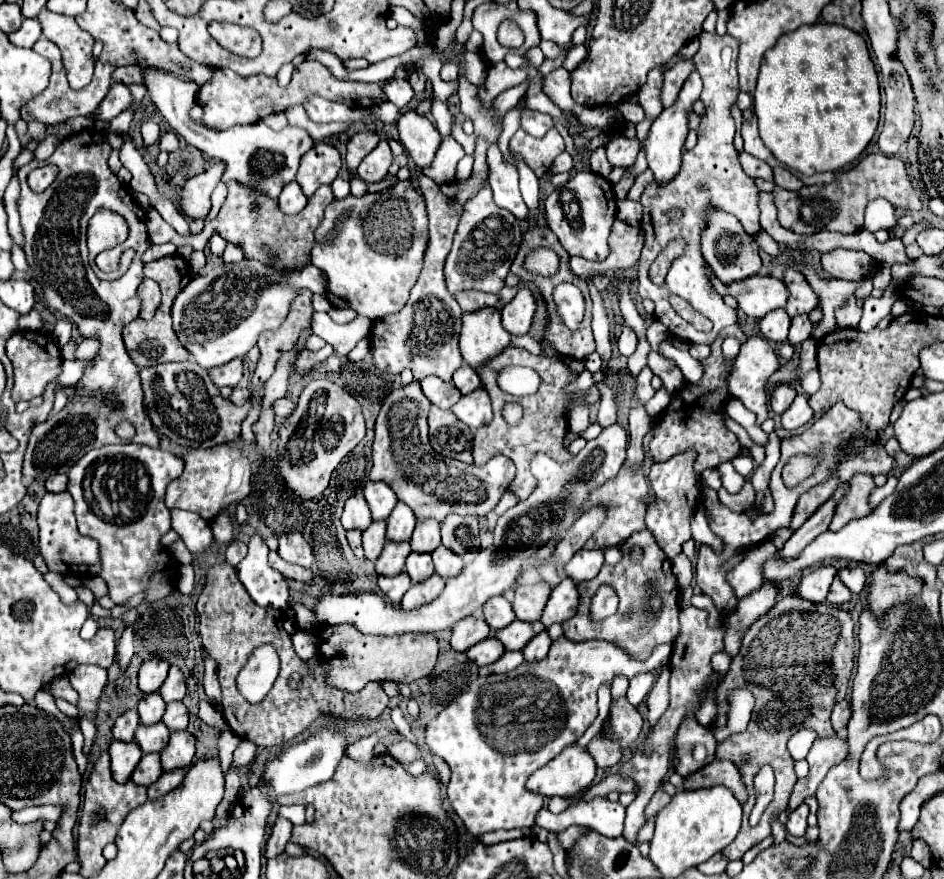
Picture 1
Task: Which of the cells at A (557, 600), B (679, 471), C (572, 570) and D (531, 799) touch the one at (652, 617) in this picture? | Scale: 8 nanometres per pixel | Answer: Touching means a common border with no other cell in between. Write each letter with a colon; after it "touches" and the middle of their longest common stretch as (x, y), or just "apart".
A: touches (578, 595)
B: touches (658, 545)
C: touches (599, 571)
D: touches (616, 645)

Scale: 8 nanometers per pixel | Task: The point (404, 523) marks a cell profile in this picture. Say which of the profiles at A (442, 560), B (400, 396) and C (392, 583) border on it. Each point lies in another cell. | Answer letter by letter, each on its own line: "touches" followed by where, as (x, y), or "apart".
A: apart
B: touches (410, 508)
C: apart

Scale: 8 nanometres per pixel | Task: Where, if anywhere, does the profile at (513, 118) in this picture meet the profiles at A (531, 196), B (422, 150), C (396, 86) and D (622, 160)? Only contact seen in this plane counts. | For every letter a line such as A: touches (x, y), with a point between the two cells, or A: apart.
A: touches (514, 159)
B: apart
C: apart
D: apart

